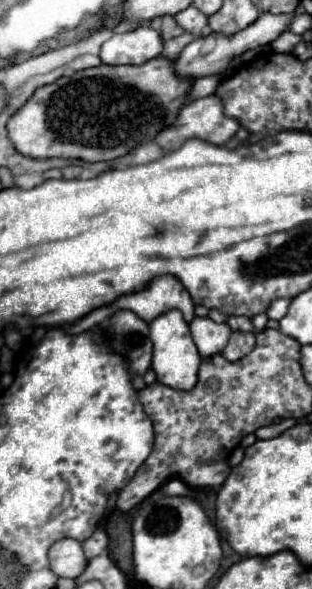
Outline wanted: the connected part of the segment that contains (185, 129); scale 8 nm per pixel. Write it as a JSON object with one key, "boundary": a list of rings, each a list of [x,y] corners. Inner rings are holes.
{"boundary":[[[208,95],[202,99],[194,99],[188,105],[184,105],[178,113],[178,121],[176,125],[172,125],[172,129],[164,129],[164,133],[160,133],[160,137],[156,137],[156,143],[164,149],[164,151],[174,151],[178,149],[184,141],[188,139],[202,139],[214,145],[224,145],[230,137],[234,137],[234,133],[240,129],[240,121],[234,117],[226,117],[224,115],[224,103],[218,95]]]}

